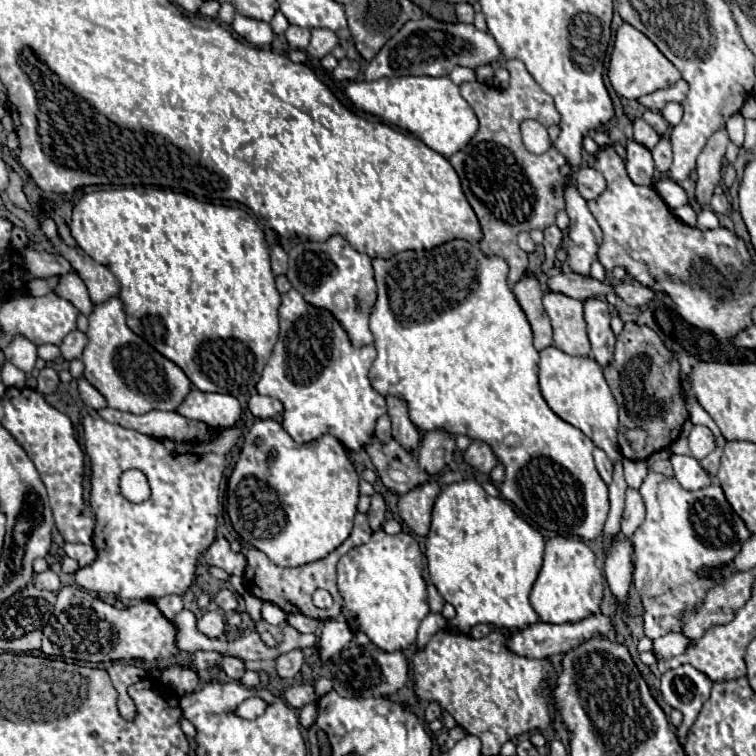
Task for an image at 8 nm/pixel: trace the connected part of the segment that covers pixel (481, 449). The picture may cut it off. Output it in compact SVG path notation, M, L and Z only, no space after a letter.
M473 440L473 442L469 444L469 448L465 450L463 458L465 458L465 462L467 462L469 466L473 466L473 468L475 468L477 472L481 472L481 474L489 474L491 468L497 466L497 458L495 458L495 454L491 452L491 448L489 448L487 444L479 442L479 440Z

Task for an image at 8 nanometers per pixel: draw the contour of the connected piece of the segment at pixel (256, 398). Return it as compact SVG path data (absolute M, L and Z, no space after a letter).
M253 394L247 402L247 408L255 418L275 418L283 412L283 404L279 404L279 400L261 394Z

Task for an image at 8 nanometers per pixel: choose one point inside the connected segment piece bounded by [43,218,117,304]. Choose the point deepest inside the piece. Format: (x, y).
(94, 275)

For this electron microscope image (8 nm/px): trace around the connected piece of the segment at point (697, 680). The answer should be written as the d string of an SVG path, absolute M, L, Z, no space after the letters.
M683 664L675 670L667 670L661 676L661 694L663 700L683 712L683 724L677 728L677 738L683 744L691 724L695 722L703 702L709 698L713 682L693 668L691 664Z

